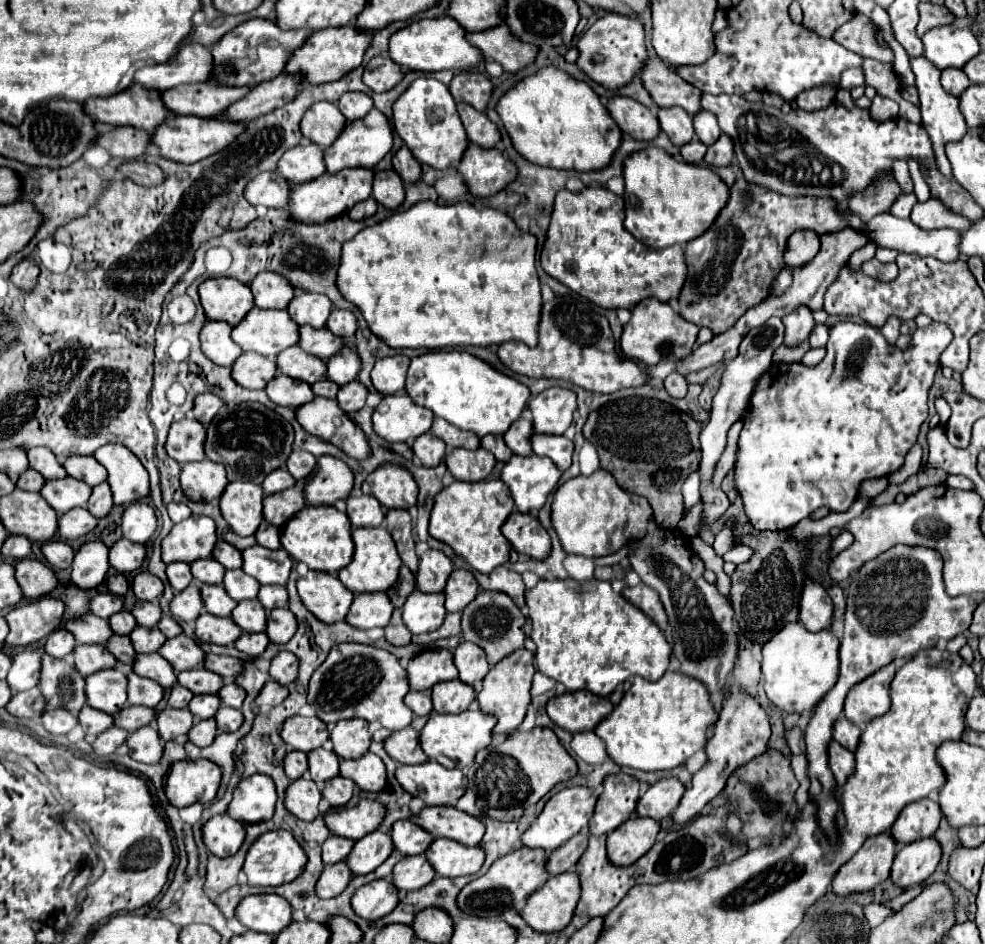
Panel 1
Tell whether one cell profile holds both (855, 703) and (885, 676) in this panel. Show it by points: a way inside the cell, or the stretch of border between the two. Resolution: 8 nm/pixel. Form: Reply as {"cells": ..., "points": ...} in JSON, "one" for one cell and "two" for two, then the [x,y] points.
{"cells":"one","points":[[866,685]]}

